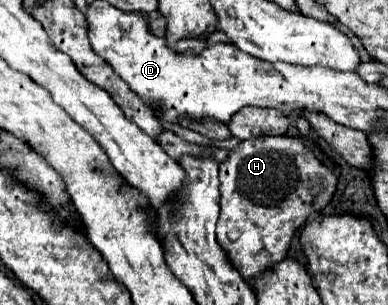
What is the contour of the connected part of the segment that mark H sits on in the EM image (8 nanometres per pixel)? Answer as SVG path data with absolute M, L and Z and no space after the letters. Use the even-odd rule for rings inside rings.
M254 137L228 153L220 165L222 201L216 241L246 283L286 257L296 229L332 201L336 185L338 177L304 147L300 137ZM232 229L240 231L240 239L234 243L226 237Z

